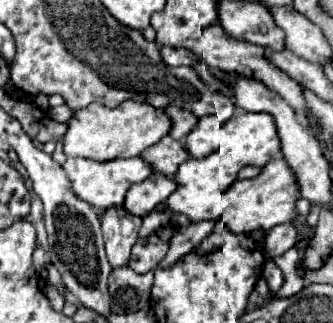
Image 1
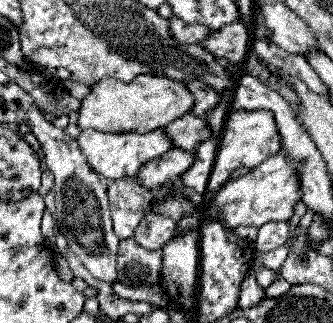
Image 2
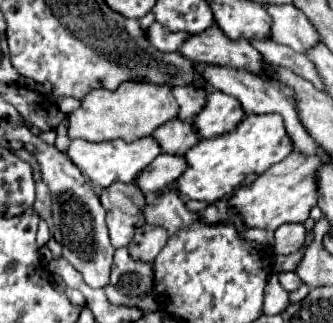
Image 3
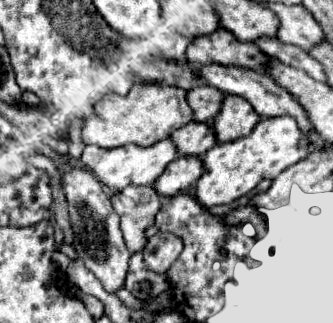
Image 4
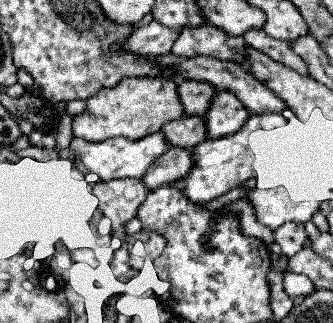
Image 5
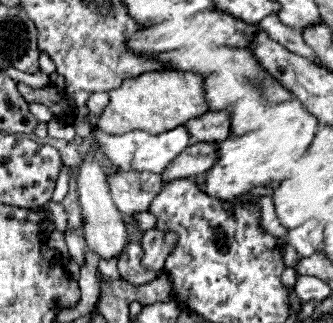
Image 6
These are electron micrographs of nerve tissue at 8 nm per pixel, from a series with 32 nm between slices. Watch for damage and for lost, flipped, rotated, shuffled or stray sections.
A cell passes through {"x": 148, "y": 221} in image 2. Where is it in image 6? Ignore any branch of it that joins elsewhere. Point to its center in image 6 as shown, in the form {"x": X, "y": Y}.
{"x": 158, "y": 245}

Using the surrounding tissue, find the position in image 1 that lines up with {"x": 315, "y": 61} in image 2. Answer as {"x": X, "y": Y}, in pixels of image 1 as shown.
{"x": 320, "y": 61}

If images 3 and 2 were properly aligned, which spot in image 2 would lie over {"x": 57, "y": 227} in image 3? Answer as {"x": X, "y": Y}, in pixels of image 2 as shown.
{"x": 62, "y": 214}

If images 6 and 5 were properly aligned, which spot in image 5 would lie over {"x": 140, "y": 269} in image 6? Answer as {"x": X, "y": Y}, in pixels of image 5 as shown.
{"x": 127, "y": 275}

